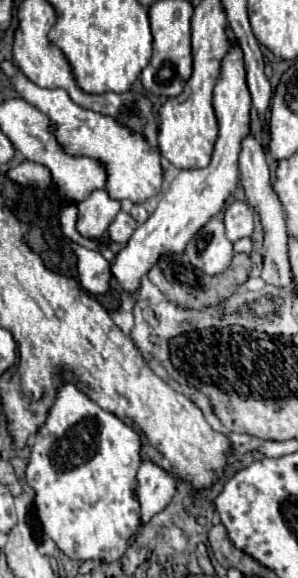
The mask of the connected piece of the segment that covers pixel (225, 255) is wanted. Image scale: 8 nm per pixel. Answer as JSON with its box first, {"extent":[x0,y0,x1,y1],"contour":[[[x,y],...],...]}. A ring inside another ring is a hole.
{"extent":[186,218,232,276],"contour":[[[212,218],[188,244],[186,256],[190,264],[210,276],[222,274],[232,258],[232,242],[224,236],[224,222],[220,218]]]}

